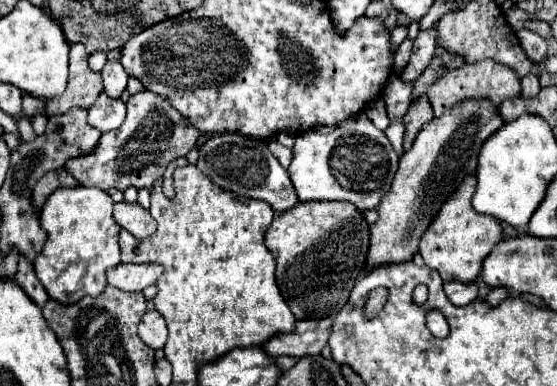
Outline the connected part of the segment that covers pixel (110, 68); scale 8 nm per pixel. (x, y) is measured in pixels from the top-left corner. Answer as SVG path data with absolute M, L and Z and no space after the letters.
M107 60L107 64L103 66L101 70L101 76L103 76L103 84L105 84L105 92L111 96L111 98L119 98L127 86L127 72L123 70L121 62L111 62Z

